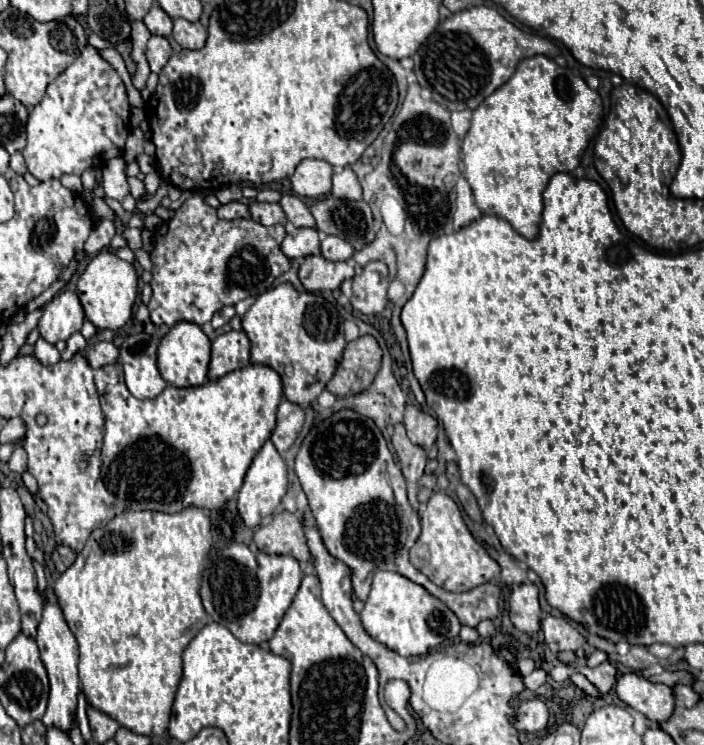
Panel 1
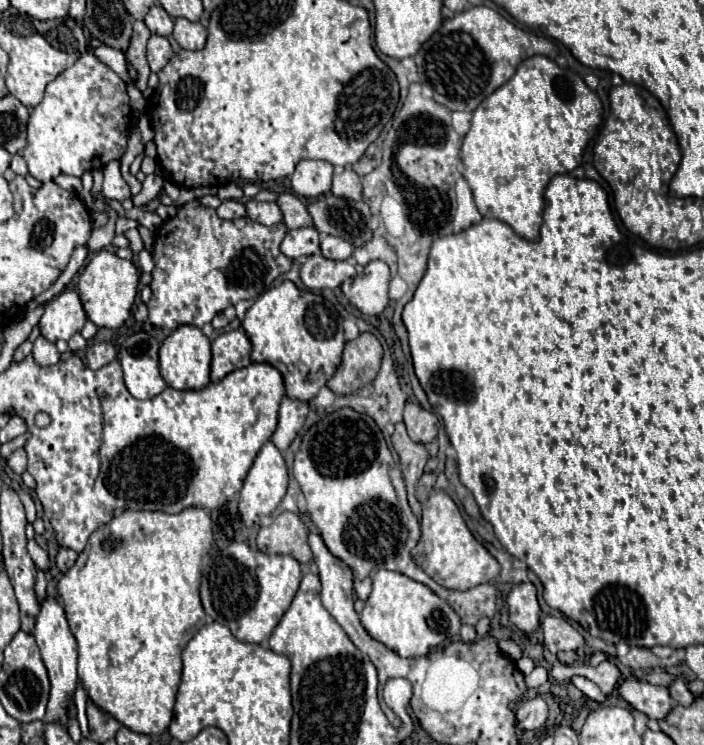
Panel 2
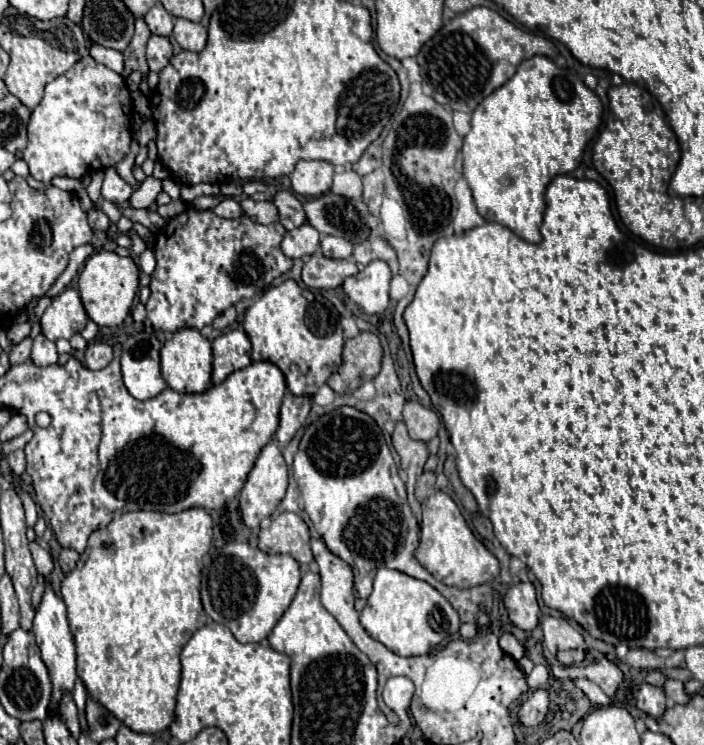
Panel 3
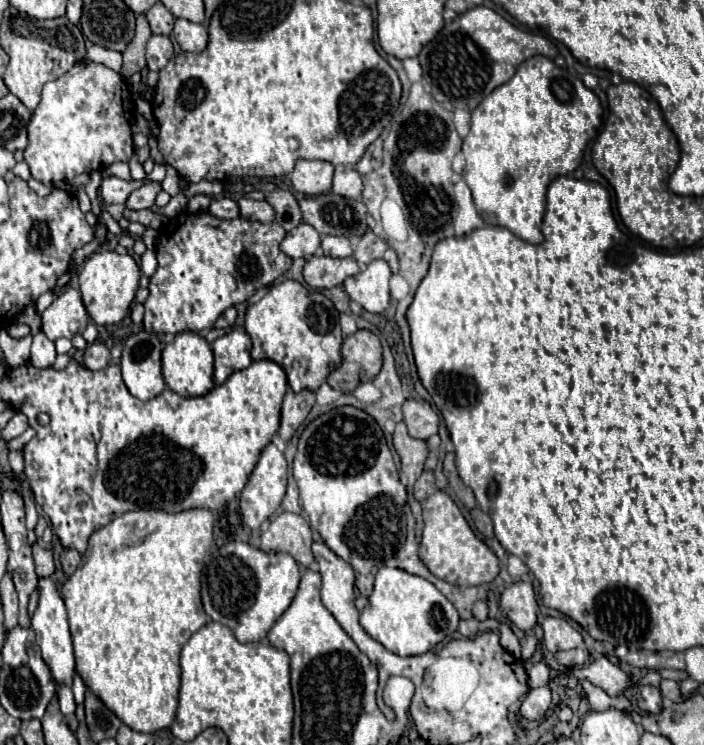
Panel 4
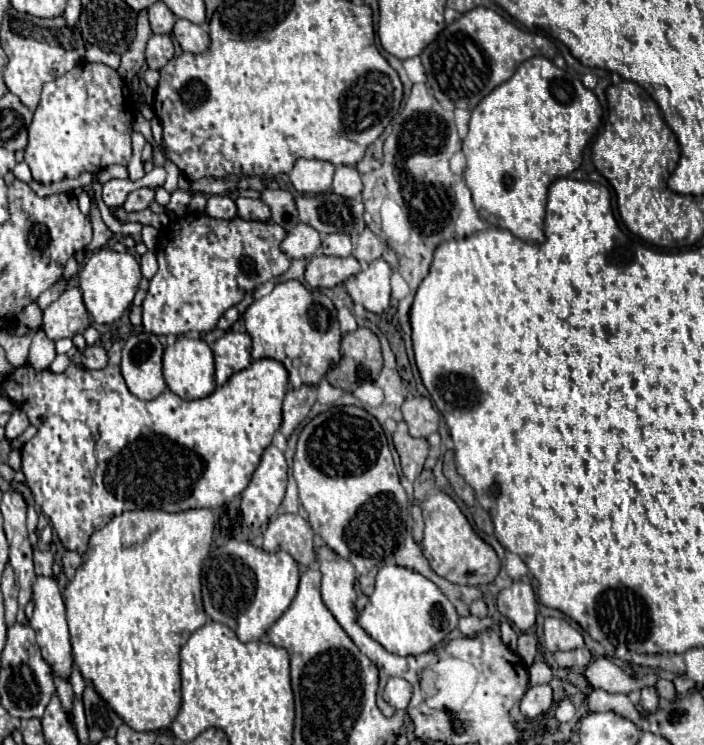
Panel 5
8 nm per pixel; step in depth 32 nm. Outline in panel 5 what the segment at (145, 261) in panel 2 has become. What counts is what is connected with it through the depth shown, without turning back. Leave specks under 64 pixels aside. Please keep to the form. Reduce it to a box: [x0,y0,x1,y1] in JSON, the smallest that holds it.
[140,250,158,280]

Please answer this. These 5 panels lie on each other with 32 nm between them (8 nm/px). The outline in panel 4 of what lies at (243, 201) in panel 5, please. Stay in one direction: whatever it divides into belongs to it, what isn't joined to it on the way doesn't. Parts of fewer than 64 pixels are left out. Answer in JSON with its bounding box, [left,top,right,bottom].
[238,198,274,224]

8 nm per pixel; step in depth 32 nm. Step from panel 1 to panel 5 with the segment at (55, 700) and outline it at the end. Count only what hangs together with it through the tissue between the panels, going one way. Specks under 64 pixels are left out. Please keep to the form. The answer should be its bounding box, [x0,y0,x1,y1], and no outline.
[28,576,72,678]

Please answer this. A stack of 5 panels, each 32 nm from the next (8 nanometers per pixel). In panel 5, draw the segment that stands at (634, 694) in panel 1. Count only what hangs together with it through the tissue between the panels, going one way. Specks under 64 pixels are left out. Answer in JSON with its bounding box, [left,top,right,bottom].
[638,688,658,712]

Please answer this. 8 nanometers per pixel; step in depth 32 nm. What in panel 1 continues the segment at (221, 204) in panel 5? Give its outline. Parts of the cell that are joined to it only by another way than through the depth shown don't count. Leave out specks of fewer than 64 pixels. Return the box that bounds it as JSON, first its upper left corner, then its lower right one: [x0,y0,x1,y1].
[218,202,250,220]

